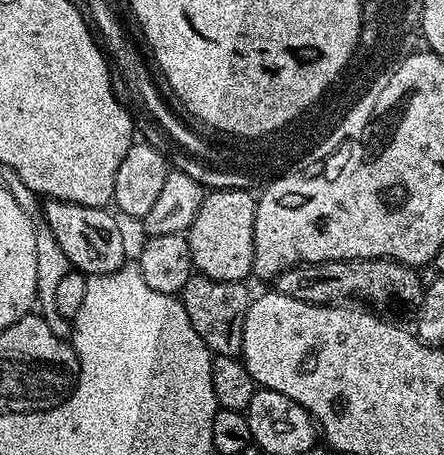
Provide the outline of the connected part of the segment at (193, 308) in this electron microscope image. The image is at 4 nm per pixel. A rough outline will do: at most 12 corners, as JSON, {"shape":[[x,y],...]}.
{"shape":[[193,272],[178,297],[213,355],[240,354],[244,282]]}

